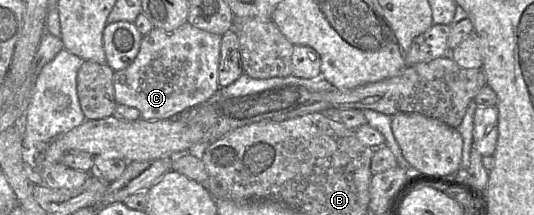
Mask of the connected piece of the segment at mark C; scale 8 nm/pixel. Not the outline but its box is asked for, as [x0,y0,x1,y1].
[114,22,221,120]

